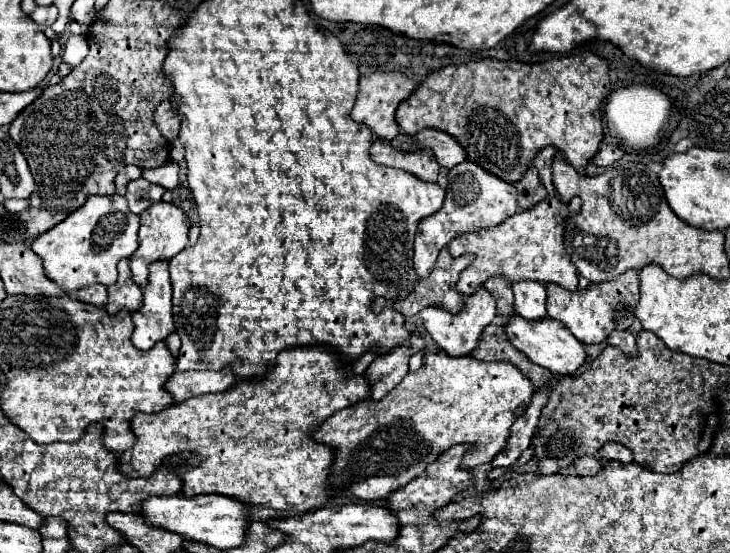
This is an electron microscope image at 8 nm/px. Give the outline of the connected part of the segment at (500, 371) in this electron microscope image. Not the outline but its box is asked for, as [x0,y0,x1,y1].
[313,351,535,501]

